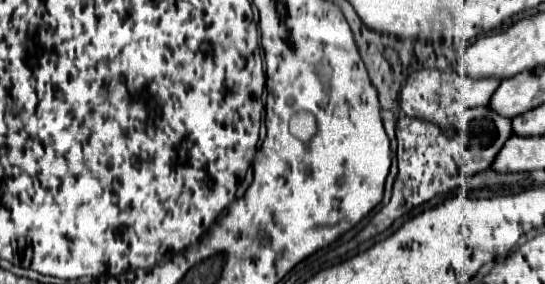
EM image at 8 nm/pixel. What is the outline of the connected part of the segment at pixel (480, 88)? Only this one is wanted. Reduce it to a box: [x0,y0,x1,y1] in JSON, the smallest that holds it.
[455,75,501,107]

